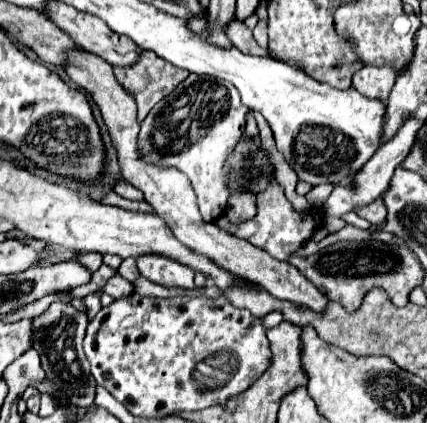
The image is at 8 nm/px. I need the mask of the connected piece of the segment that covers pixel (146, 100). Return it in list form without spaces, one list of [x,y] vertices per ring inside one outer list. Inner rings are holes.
[[[140,51],[136,65],[112,69],[116,81],[136,99],[138,123],[142,123],[148,111],[188,75],[188,71],[164,61],[152,51]]]

